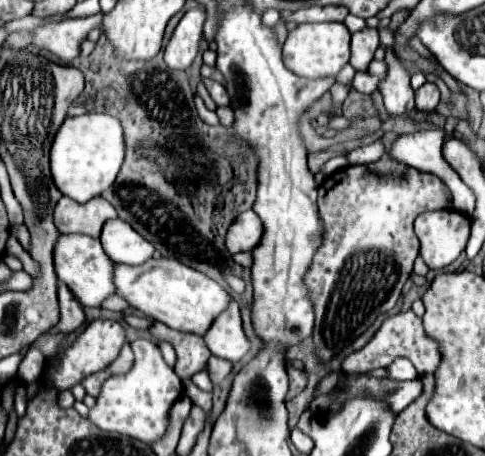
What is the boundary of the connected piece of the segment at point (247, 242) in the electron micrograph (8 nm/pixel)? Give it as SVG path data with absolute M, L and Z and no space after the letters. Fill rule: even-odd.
M249 209L241 213L227 229L225 247L231 255L239 251L251 251L261 241L261 235L263 235L263 223L255 215L255 211Z

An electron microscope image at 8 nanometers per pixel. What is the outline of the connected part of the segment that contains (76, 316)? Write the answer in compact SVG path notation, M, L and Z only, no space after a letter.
M59 283L59 311L61 311L61 319L55 327L51 327L51 331L47 331L47 335L57 335L57 333L71 333L75 331L83 321L85 321L85 313L83 307L79 305L79 301L73 297L73 293L69 291L69 287L65 283Z

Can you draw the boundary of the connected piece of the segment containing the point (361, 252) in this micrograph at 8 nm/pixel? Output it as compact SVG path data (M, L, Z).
M385 133L381 143L385 145L385 153L379 161L369 165L349 165L333 175L325 177L319 185L319 217L325 223L323 245L315 253L315 259L305 275L305 283L311 291L313 307L315 307L315 355L323 361L329 361L337 349L349 345L351 339L361 335L369 323L377 319L377 315L391 309L413 271L413 261L419 255L419 239L413 231L413 221L417 215L433 209L447 207L447 189L445 183L423 171L415 171L395 159L389 159L389 151L397 141L397 133Z

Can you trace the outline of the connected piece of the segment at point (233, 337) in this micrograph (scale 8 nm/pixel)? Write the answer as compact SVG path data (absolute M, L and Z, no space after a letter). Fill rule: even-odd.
M233 299L229 301L227 309L215 317L203 339L215 357L231 363L239 361L249 351L249 341L241 327L239 305Z

